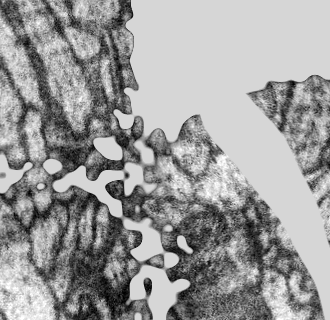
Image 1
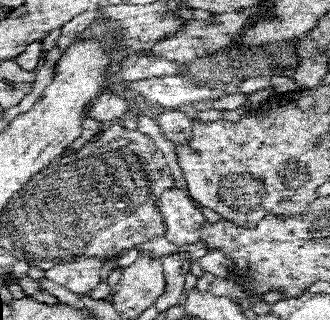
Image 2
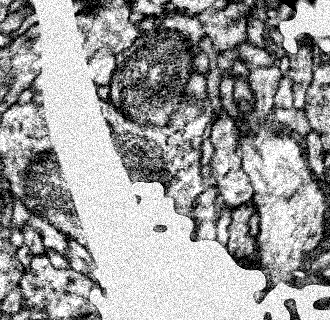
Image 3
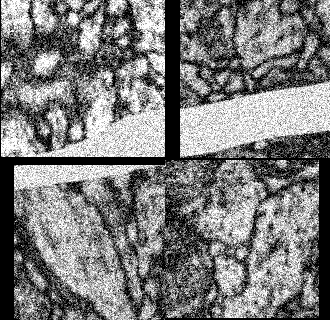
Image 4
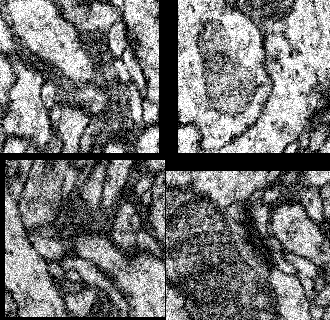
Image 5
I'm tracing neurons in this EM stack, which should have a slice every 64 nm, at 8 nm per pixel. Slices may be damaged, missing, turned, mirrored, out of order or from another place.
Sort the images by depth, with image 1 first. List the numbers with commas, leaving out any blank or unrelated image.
1, 5, 2, 4, 3

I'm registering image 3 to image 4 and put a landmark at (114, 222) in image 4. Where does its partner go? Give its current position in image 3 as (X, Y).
(224, 156)

